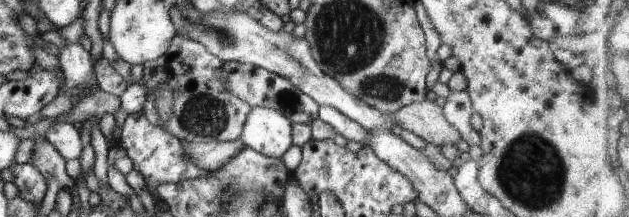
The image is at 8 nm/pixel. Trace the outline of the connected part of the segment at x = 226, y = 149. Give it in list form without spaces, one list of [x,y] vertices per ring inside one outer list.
[[[241,139],[232,142],[209,142],[206,144],[196,144],[188,142],[186,145],[186,155],[188,161],[198,165],[204,171],[220,169],[238,149],[245,147]]]

